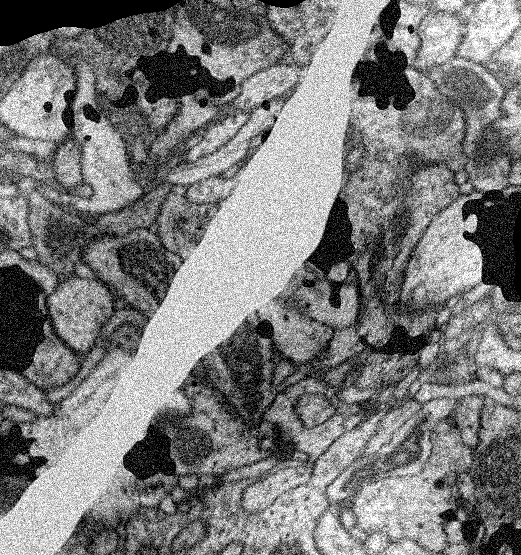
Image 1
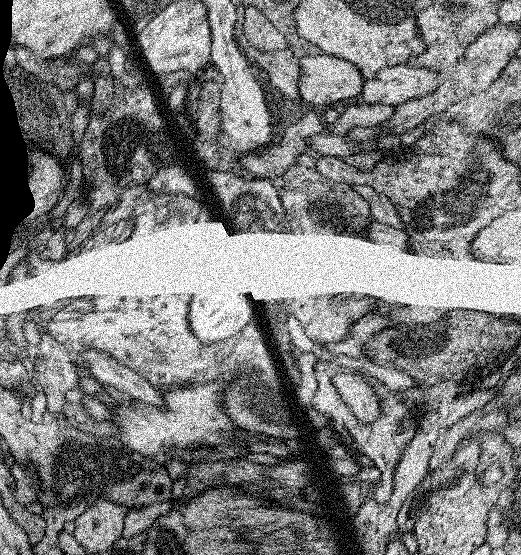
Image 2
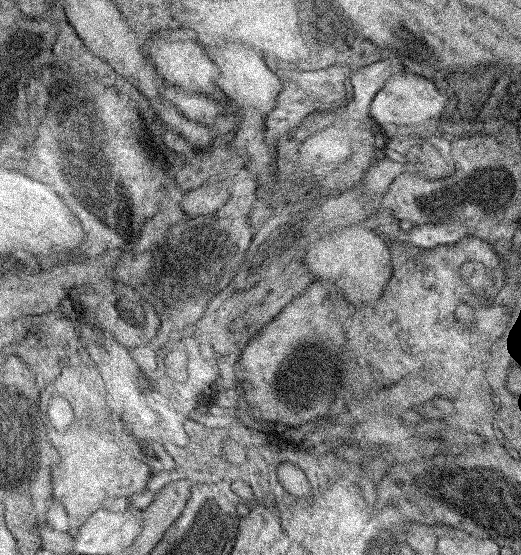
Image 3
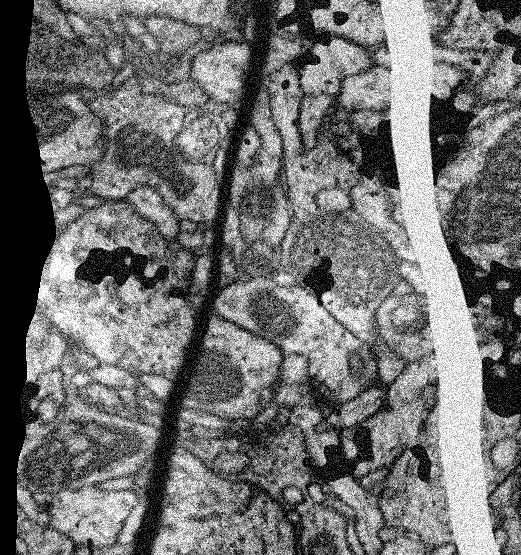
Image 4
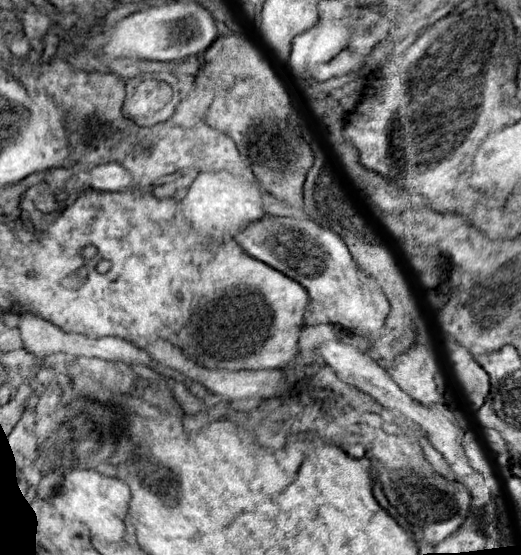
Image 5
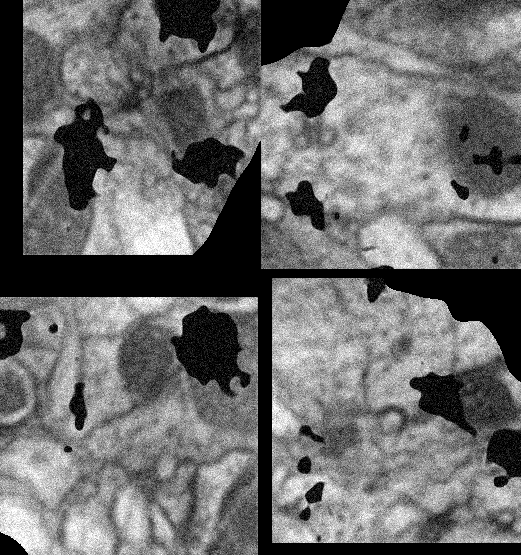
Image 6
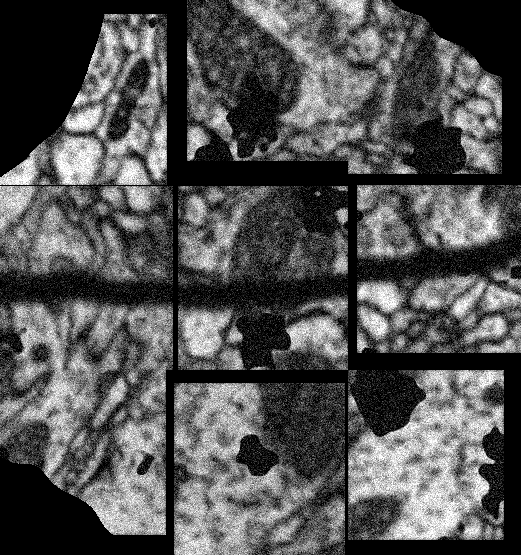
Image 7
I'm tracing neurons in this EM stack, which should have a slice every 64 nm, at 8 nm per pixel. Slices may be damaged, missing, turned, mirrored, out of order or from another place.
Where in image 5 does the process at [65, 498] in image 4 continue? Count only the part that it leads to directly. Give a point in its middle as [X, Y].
[98, 504]

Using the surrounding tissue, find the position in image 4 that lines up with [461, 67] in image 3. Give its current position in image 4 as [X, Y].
[190, 26]

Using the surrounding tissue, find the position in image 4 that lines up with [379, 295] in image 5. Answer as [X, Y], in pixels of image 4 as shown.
[356, 354]

